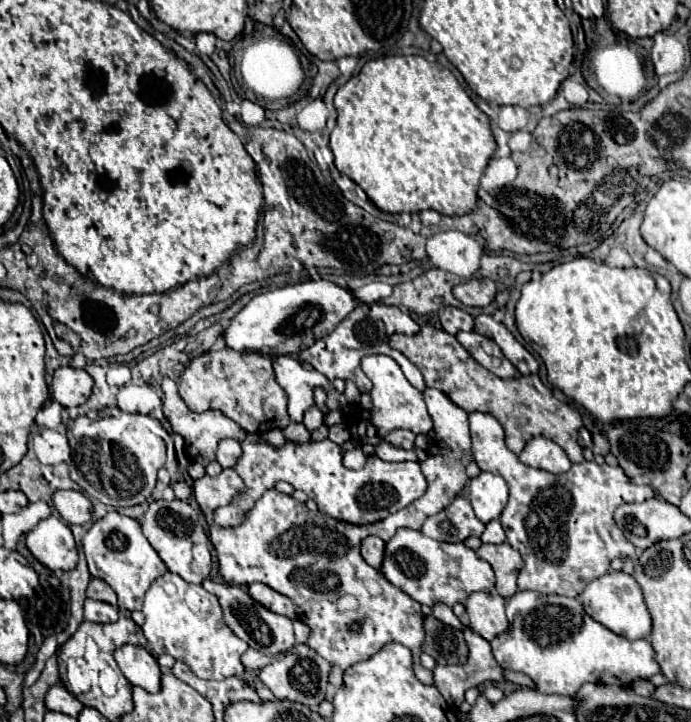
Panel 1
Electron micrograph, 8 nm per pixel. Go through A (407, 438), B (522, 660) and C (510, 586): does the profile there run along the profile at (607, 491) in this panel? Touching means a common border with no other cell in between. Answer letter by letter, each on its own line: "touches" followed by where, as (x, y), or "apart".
A: apart
B: touches (548, 594)
C: touches (522, 560)

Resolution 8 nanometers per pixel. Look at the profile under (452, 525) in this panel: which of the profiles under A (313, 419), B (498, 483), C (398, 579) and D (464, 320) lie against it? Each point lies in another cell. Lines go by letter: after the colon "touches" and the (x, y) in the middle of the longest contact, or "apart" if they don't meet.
A: apart
B: touches (473, 510)
C: touches (439, 540)
D: apart

